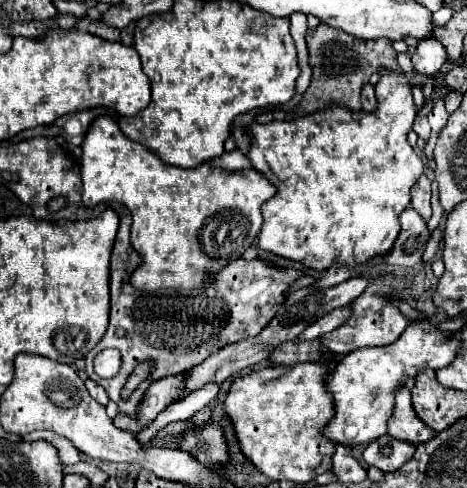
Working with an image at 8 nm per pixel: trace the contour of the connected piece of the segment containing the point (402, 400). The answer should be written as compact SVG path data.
M401 387L395 395L395 409L393 409L393 415L389 419L387 433L395 439L403 439L403 441L409 441L413 445L425 443L435 435L435 431L429 429L415 415L413 405L411 405L411 393L407 387Z

